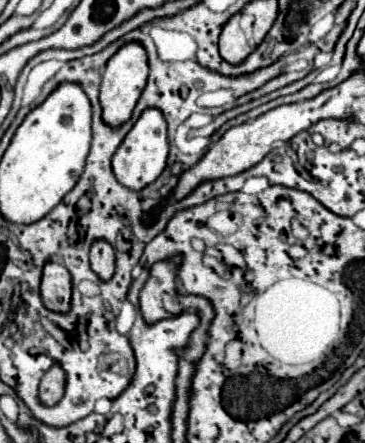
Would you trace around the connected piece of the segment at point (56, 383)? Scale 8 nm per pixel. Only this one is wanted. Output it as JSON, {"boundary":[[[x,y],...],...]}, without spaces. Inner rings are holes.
{"boundary":[[[54,364],[40,382],[40,400],[46,406],[54,406],[64,396],[66,386],[66,372],[60,364]]]}

